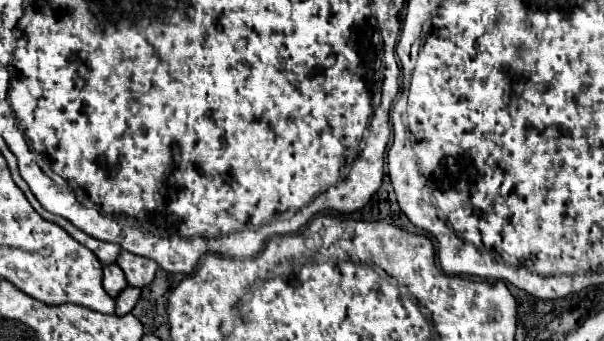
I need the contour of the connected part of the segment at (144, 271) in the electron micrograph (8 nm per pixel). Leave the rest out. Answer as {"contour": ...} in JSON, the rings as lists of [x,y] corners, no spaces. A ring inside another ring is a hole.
{"contour":[[[128,251],[120,253],[118,265],[122,267],[122,271],[124,271],[126,279],[128,279],[128,285],[134,285],[138,289],[150,285],[152,279],[154,279],[154,273],[158,269],[158,265],[152,259],[138,257],[138,255],[132,255]]]}

